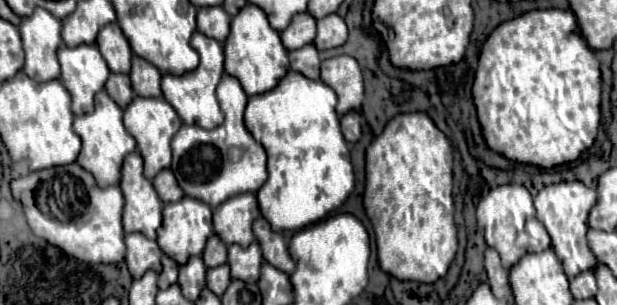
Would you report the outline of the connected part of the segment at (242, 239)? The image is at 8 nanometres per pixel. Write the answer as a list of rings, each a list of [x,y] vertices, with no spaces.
[[[241,193],[225,201],[225,205],[213,211],[213,231],[225,241],[225,245],[251,245],[255,235],[251,231],[253,221],[259,215],[257,199],[253,193]]]

